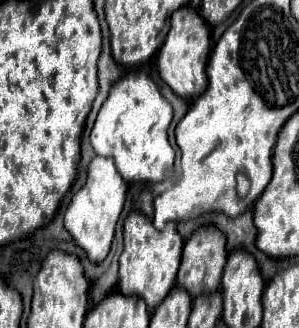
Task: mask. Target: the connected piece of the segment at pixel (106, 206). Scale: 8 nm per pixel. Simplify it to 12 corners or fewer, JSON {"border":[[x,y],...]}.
{"border":[[95,156],[65,210],[91,262],[109,254],[127,184]]}

